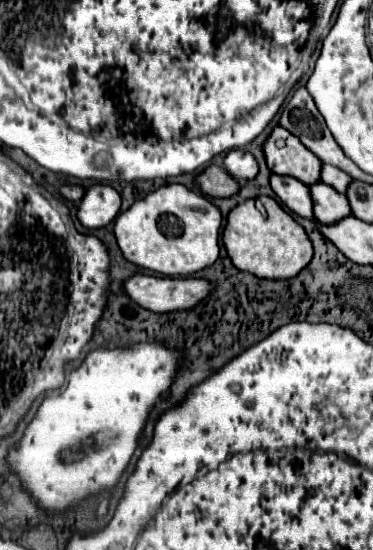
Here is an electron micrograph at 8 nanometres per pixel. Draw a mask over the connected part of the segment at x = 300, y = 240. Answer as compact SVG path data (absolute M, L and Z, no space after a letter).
M262 196L262 204L268 212L268 218L256 210L254 200L246 200L230 210L228 224L224 228L224 246L228 256L238 270L250 272L258 278L294 278L314 256L312 242L304 228L274 198Z

